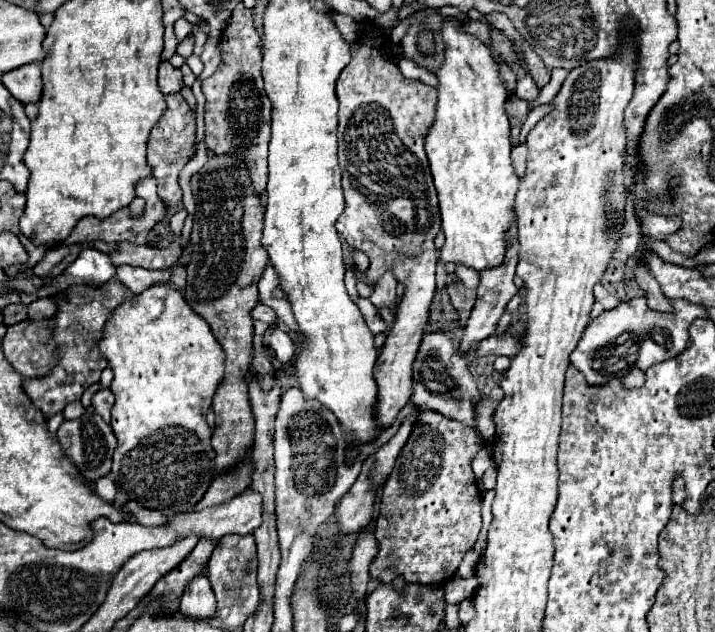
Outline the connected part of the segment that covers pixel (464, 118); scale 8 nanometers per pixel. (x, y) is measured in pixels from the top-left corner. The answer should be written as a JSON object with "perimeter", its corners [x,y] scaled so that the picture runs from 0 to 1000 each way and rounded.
{"perimeter":[[[622,30],[620,36],[622,62],[622,100],[611,112],[614,125],[614,163],[611,185],[597,214],[594,239],[608,283],[608,299],[614,312],[617,353],[622,369],[622,388],[617,391],[617,410],[622,416],[650,419],[673,432],[676,426],[690,426],[706,410],[706,369],[723,350],[720,309],[726,280],[715,261],[715,220],[712,220],[712,188],[706,179],[709,144],[698,125],[698,103],[687,90],[687,81],[667,62],[653,52],[645,52],[645,36],[639,30]]]}

